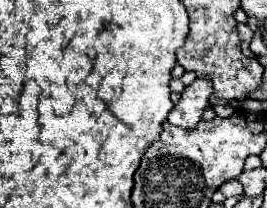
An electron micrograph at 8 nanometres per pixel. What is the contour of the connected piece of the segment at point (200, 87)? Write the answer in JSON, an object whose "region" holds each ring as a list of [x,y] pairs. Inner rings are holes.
{"region":[[[195,79],[189,87],[185,87],[185,91],[181,93],[181,101],[169,113],[167,121],[183,129],[195,129],[195,125],[203,117],[203,111],[209,107],[211,93],[213,87],[207,79]]]}

